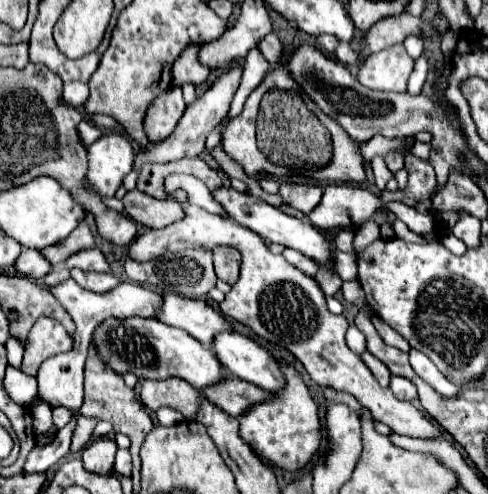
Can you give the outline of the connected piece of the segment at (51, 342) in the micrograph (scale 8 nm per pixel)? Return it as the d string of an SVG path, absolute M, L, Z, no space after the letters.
M41 316L41 320L33 324L25 340L25 356L21 370L29 376L37 376L37 368L43 360L69 350L73 350L73 338L65 332L65 328L57 320Z

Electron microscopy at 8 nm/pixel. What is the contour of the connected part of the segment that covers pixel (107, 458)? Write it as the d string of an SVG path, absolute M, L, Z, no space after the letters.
M95 438L85 450L83 450L83 466L85 470L93 474L109 474L115 462L117 444L111 438Z

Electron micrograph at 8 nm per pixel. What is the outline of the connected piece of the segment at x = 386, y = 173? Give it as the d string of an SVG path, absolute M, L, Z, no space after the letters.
M375 156L375 160L373 160L373 162L369 162L369 164L371 164L373 176L375 176L375 184L377 184L377 188L383 192L383 190L385 190L385 186L387 186L387 182L391 180L393 172L385 166L383 156Z

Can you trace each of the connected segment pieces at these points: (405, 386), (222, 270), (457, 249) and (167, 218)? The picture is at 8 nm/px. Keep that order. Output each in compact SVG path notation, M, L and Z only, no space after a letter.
M391 376L391 382L389 382L389 388L391 392L399 398L399 400L413 400L417 398L417 388L411 380L403 378L403 376Z
M217 246L213 250L213 266L215 274L227 282L235 284L239 280L239 264L241 264L241 254L235 248L229 246Z
M447 234L445 240L443 240L443 244L445 244L453 254L465 254L465 250L467 250L467 246L465 246L459 238L455 238L453 234Z
M137 188L123 196L123 206L125 206L125 214L131 220L147 228L165 228L183 218L181 216L183 208L173 198L157 200L139 192Z

